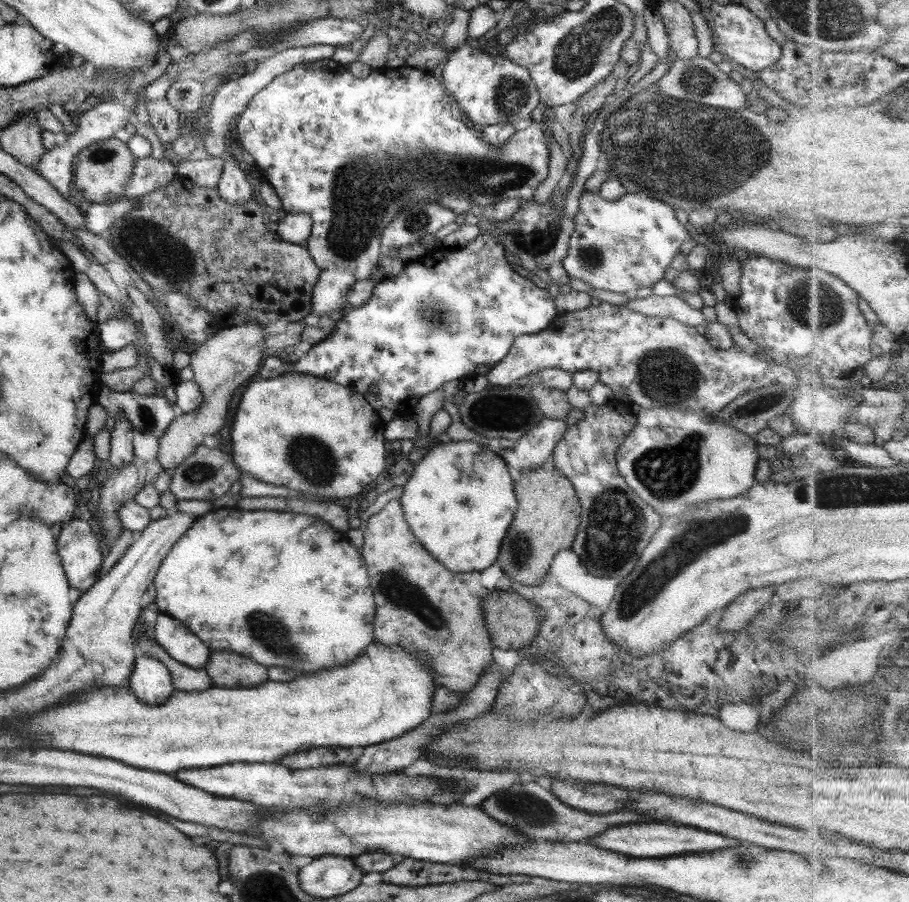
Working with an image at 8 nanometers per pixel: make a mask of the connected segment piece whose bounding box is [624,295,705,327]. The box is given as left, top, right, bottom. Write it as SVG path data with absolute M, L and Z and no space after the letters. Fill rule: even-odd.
M650 295L641 299L631 296L628 302L624 303L624 307L647 317L673 318L685 326L695 327L697 324L705 324L701 311L691 308L676 295L667 297Z

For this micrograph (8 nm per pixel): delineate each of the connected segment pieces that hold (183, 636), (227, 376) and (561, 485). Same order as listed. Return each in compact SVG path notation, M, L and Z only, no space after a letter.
M159 612L153 630L155 643L175 661L193 669L206 665L211 652L201 640L189 634L178 620Z
M249 321L239 326L221 328L199 348L188 352L185 362L192 368L192 379L200 388L202 401L193 412L178 413L163 432L163 436L158 438L156 459L162 470L174 469L199 445L212 442L212 435L217 434L225 424L225 412L233 392L261 368L265 356L263 335L261 324Z
M541 466L521 472L519 481L514 482L514 495L517 501L516 511L507 529L507 536L503 538L497 562L506 578L523 586L535 586L547 574L552 557L571 546L575 528L579 524L579 501L565 476L559 474L556 468L547 471Z

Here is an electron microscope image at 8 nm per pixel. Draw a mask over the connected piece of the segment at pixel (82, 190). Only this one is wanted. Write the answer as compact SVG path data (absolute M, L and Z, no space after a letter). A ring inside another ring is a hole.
M114 137L92 142L85 149L79 150L76 154L77 162L72 170L72 188L77 190L80 198L87 200L90 204L96 202L115 202L122 198L125 191L125 184L131 177L134 157L122 143Z

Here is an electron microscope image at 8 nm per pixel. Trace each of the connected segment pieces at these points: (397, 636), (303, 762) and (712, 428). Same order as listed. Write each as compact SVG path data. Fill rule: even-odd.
M391 499L383 509L371 515L365 523L362 534L365 544L363 544L361 556L363 556L363 560L365 560L365 564L367 564L369 586L371 586L371 590L373 590L373 598L376 606L373 621L373 639L383 646L400 646L403 651L407 651L409 655L415 656L417 661L422 662L422 664L426 666L426 669L432 672L432 681L437 687L447 688L447 690L453 691L455 694L471 690L474 683L479 680L480 675L483 674L493 662L491 652L494 648L491 644L491 640L489 640L489 634L487 634L487 630L485 630L484 612L482 611L484 597L487 596L491 590L483 587L481 583L479 583L479 571L454 573L453 571L447 570L439 561L436 561L431 554L427 554L427 552L421 548L421 545L417 542L413 533L409 530L407 523L403 520L402 510L397 499Z
M315 747L308 751L286 754L275 764L291 767L292 769L307 769L343 765L349 756L348 749L343 747Z
M655 407L640 409L634 416L636 426L616 450L614 456L616 467L625 484L659 516L680 516L692 504L735 498L756 482L753 475L755 464L759 459L755 453L757 442L750 436L727 426L725 422L720 422L713 414Z

